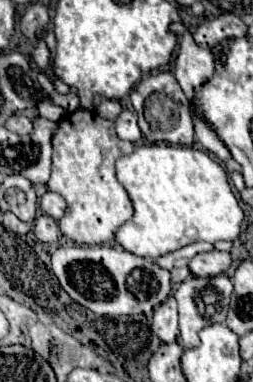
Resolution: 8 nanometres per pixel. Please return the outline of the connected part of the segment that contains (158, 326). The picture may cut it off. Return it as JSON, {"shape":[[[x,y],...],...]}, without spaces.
{"shape":[[[167,297],[153,315],[151,331],[163,343],[175,343],[179,339],[179,323],[177,323],[177,303],[173,297]]]}

